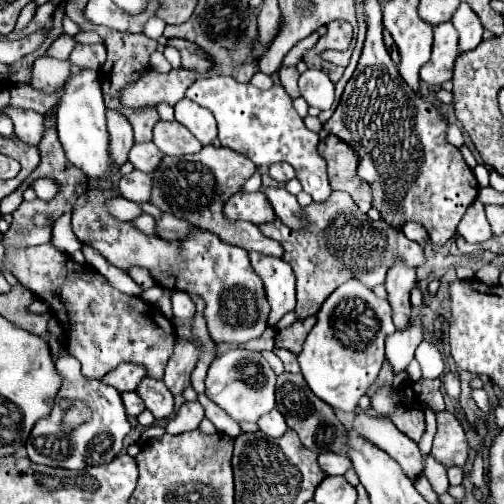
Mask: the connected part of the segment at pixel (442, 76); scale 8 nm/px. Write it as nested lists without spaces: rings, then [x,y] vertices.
[[[451,22],[433,28],[431,60],[421,68],[421,80],[431,86],[441,86],[453,76],[453,62],[459,56],[459,34]]]

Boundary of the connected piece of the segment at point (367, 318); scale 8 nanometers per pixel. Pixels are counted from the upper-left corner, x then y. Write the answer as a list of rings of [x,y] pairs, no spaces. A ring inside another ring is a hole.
[[[357,278],[341,284],[317,312],[317,324],[309,332],[299,354],[301,374],[315,396],[343,412],[355,412],[359,398],[375,382],[385,360],[383,342],[395,332],[391,306],[377,298],[371,288]]]

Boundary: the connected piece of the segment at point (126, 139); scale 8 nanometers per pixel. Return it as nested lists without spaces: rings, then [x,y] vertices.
[[[107,108],[107,128],[109,128],[109,142],[111,142],[111,156],[117,166],[121,166],[127,160],[127,154],[131,150],[133,142],[133,128],[129,120],[119,112]]]

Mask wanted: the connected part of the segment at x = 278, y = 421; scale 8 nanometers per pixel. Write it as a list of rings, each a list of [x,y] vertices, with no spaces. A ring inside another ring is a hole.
[[[271,410],[265,416],[261,416],[257,420],[257,426],[259,426],[259,430],[263,434],[267,434],[271,438],[279,438],[287,430],[287,424],[285,424],[285,420],[283,420],[283,416],[281,416],[279,410]]]

